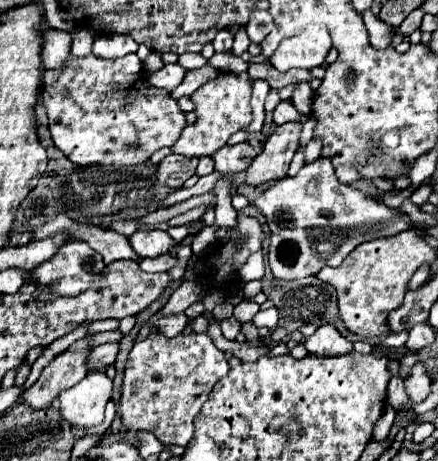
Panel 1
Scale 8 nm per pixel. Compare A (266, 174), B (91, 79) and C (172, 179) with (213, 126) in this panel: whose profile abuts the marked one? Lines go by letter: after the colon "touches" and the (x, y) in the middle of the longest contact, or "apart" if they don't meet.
A: apart
B: touches (179, 136)
C: touches (184, 155)

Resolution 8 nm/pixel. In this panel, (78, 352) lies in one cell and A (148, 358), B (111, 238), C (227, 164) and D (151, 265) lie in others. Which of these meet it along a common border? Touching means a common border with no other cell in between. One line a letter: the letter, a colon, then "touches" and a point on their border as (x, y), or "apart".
A: apart
B: apart
C: apart
D: apart

